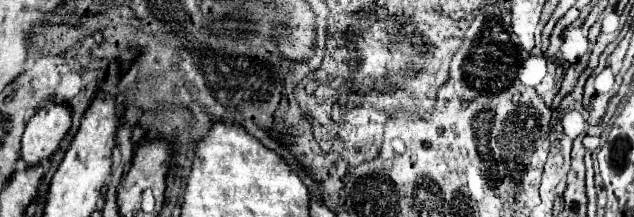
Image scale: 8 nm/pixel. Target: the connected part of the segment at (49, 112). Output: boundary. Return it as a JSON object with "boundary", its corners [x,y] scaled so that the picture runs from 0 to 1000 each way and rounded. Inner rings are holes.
{"boundary":[[[79,461],[41,571],[35,627],[35,728],[44,765],[79,728],[114,581],[114,507],[104,470]]]}

